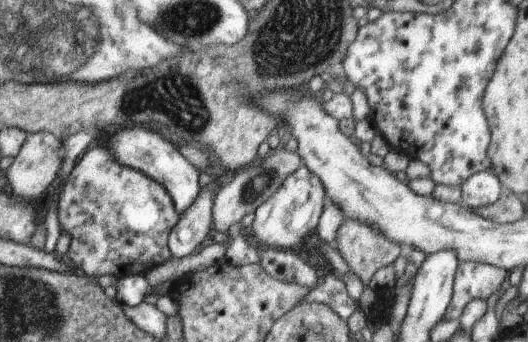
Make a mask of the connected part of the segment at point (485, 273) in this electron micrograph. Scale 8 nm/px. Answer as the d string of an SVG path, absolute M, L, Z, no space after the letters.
M461 262L455 272L455 282L453 283L453 295L446 309L446 320L458 320L464 312L464 308L474 299L487 299L500 288L502 282L506 280L508 272L504 268L492 266L488 263Z

